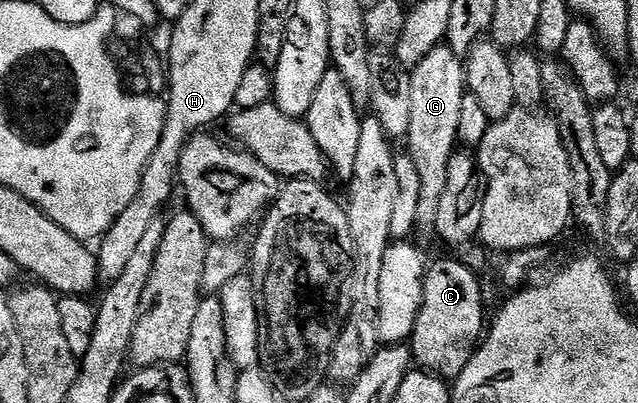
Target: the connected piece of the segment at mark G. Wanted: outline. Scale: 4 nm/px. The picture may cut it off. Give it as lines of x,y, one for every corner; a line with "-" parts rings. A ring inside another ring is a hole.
447,45
432,49
420,65
410,71
412,81
412,122
408,125
404,143
412,161
416,161
416,174
420,177
420,209
418,210
418,227
433,228
436,215
440,209
440,199
444,197
444,185
448,183
448,161
459,146
458,130
460,129
460,108
464,106
464,97
468,93
466,68
463,60

